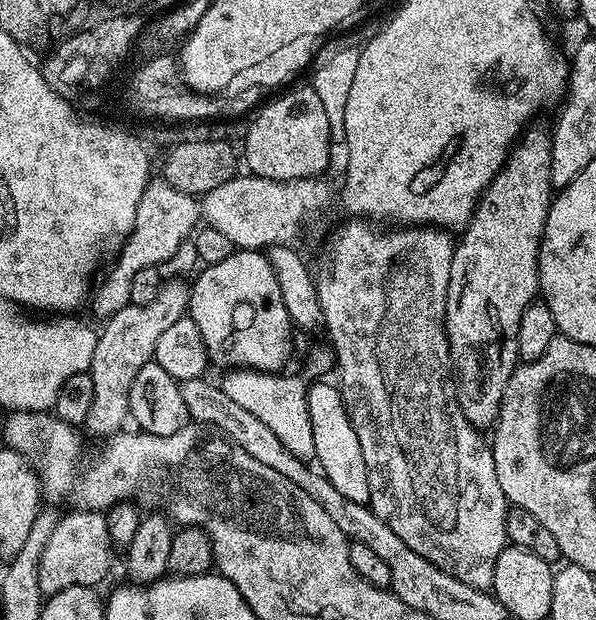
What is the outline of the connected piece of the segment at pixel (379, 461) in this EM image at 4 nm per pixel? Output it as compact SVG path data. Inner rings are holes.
M353 218L348 221L350 224L345 224L337 233L333 236L333 241L329 244L329 253L325 256L325 265L321 268L321 273L316 273L315 279L317 281L317 293L319 294L319 306L323 310L323 328L324 331L329 331L328 343L333 349L333 355L335 357L335 372L336 375L341 375L339 379L339 387L341 390L341 397L345 403L345 409L347 414L351 418L351 426L355 426L355 434L359 434L359 447L363 450L363 462L367 462L367 482L369 483L369 503L368 506L372 508L374 514L383 520L417 554L421 554L427 561L434 563L435 566L441 571L445 571L449 575L453 575L460 582L465 582L467 585L481 589L492 589L493 579L495 578L495 562L499 558L499 554L507 546L505 539L505 519L509 513L507 507L507 501L503 494L503 486L499 486L499 474L495 474L495 458L493 457L493 449L487 443L480 431L476 428L472 428L469 432L449 432L449 420L445 418L445 400L443 400L443 394L439 392L441 388L441 370L435 368L435 364L443 364L441 362L441 352L443 348L449 348L447 342L447 334L445 333L445 303L447 302L447 282L449 281L449 275L451 274L451 258L453 257L453 250L455 247L455 240L446 229L438 228L436 226L393 226L390 227L390 232L384 232L384 227L378 226L373 222L366 222L361 218Z

